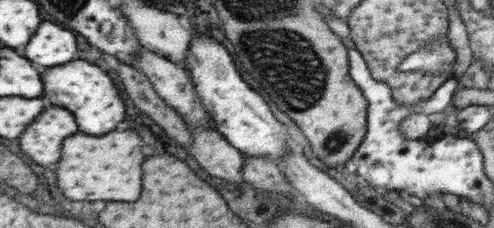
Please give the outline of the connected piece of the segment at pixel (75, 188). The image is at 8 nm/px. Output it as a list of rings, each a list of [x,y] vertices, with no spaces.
[[[133,130],[111,132],[109,136],[73,136],[65,142],[65,160],[59,168],[61,186],[71,200],[135,202],[143,192],[145,142]]]

